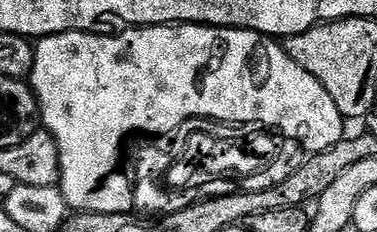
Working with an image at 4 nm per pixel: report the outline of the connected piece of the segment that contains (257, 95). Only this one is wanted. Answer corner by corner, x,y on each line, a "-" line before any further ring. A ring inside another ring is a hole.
194,23
127,27
122,31
124,33
116,37
102,37
99,31
54,33
52,37
38,38
35,45
29,84
39,104
42,128
57,143
57,187
67,200
68,210
109,215
127,213
127,205
133,205
133,194
127,189
127,183
149,171
163,173
167,161
173,155
177,159
185,141
191,139
191,131
183,133
183,127
191,123
183,113
211,113
211,117
231,117
231,121
267,121
267,125
283,125
291,137
303,141
308,154
325,151
345,136
345,118
337,111
337,103
329,99
329,91
325,91
305,67
289,59
278,40
264,33
-
129,151
139,151
143,159
155,161
157,165
131,165

